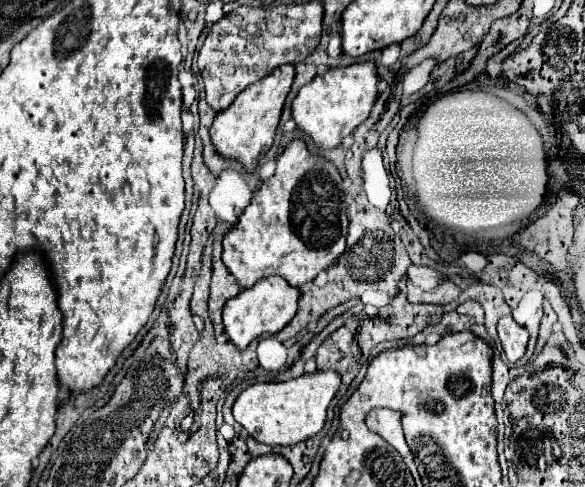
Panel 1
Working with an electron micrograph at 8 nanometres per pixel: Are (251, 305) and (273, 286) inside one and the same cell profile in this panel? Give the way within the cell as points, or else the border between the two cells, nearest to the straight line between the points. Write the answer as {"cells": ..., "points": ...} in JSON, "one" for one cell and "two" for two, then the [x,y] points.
{"cells":"one","points":[[264,292]]}

